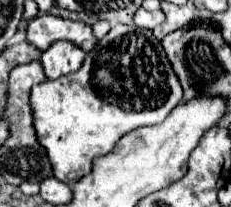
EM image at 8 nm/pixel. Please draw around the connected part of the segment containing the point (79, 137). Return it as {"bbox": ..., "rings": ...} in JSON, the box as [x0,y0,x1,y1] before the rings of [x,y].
{"bbox":[30,25,182,185],"rings":[[[114,25],[108,35],[102,37],[102,41],[98,41],[98,45],[86,55],[80,71],[54,81],[44,81],[32,87],[30,95],[38,141],[48,153],[54,175],[64,183],[70,181],[70,185],[88,175],[92,171],[92,161],[108,155],[122,135],[142,125],[162,123],[180,101],[182,87],[170,67],[170,61],[166,59],[162,43],[154,39],[150,29],[140,29],[136,25]]]}

